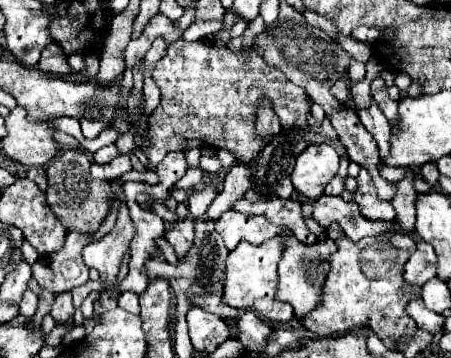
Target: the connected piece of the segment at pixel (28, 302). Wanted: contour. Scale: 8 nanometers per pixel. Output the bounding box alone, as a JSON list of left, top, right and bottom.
[20,289,38,317]

